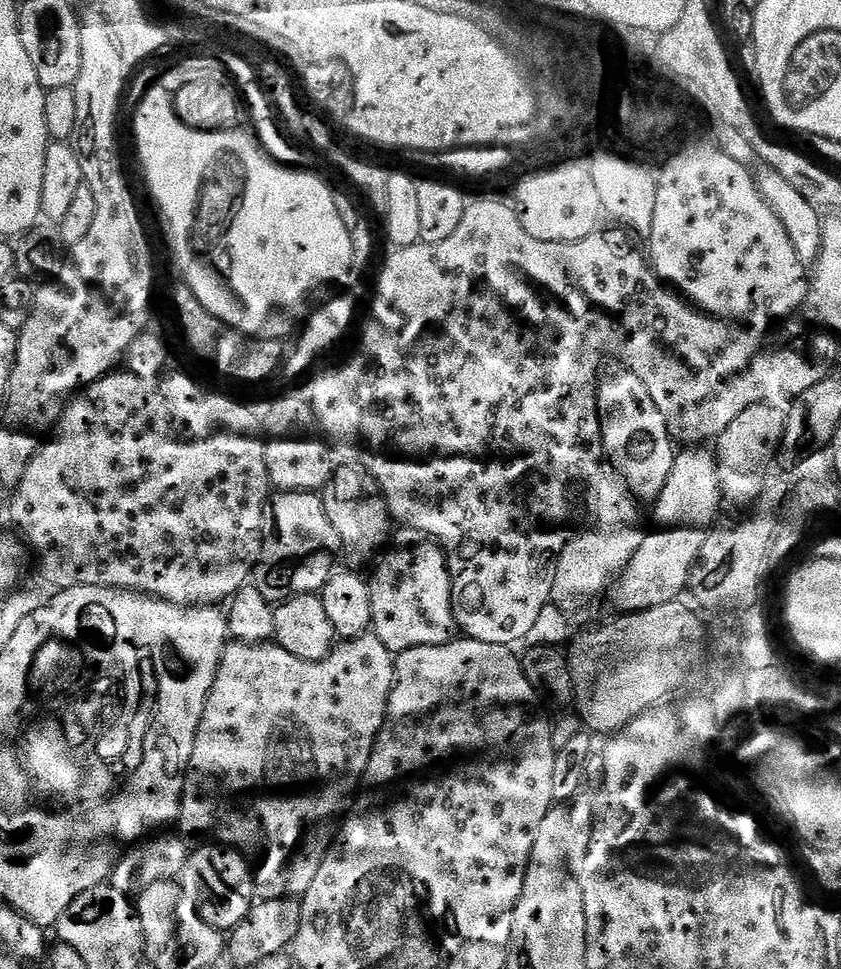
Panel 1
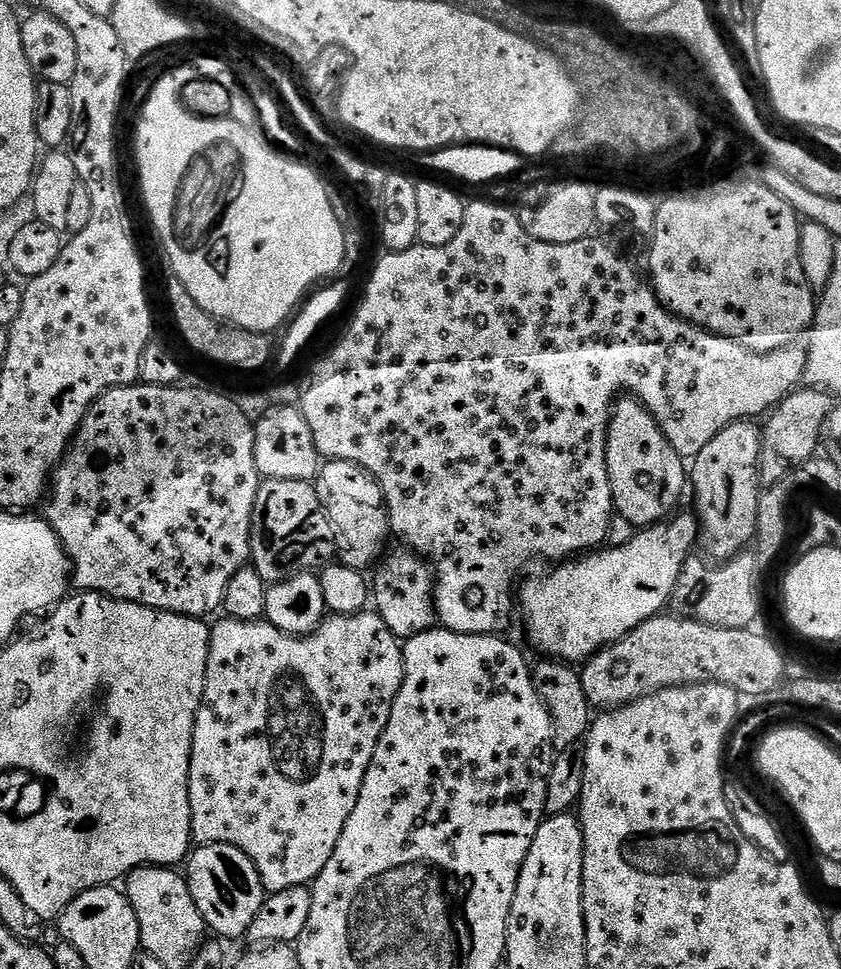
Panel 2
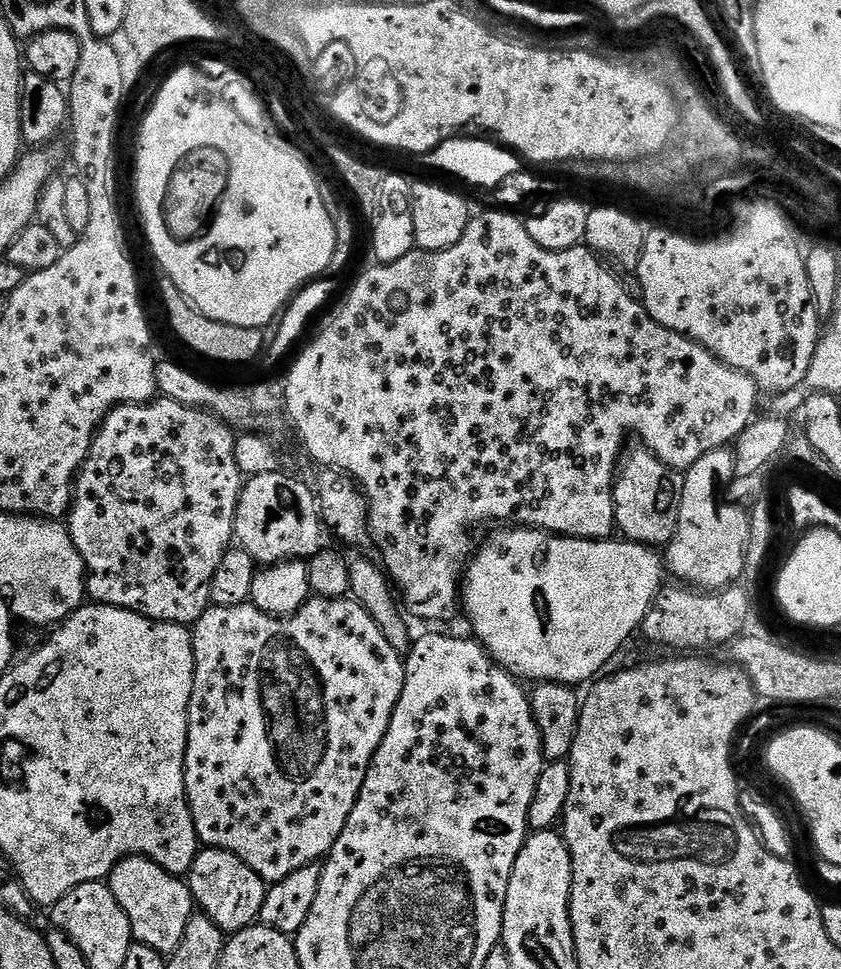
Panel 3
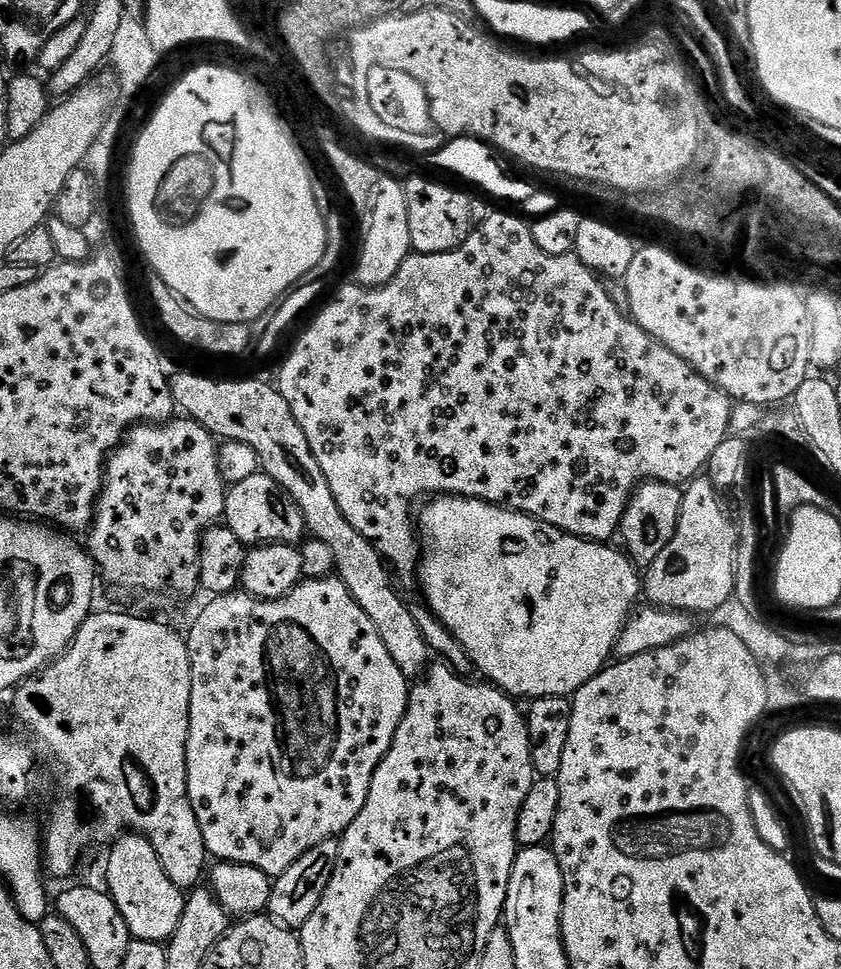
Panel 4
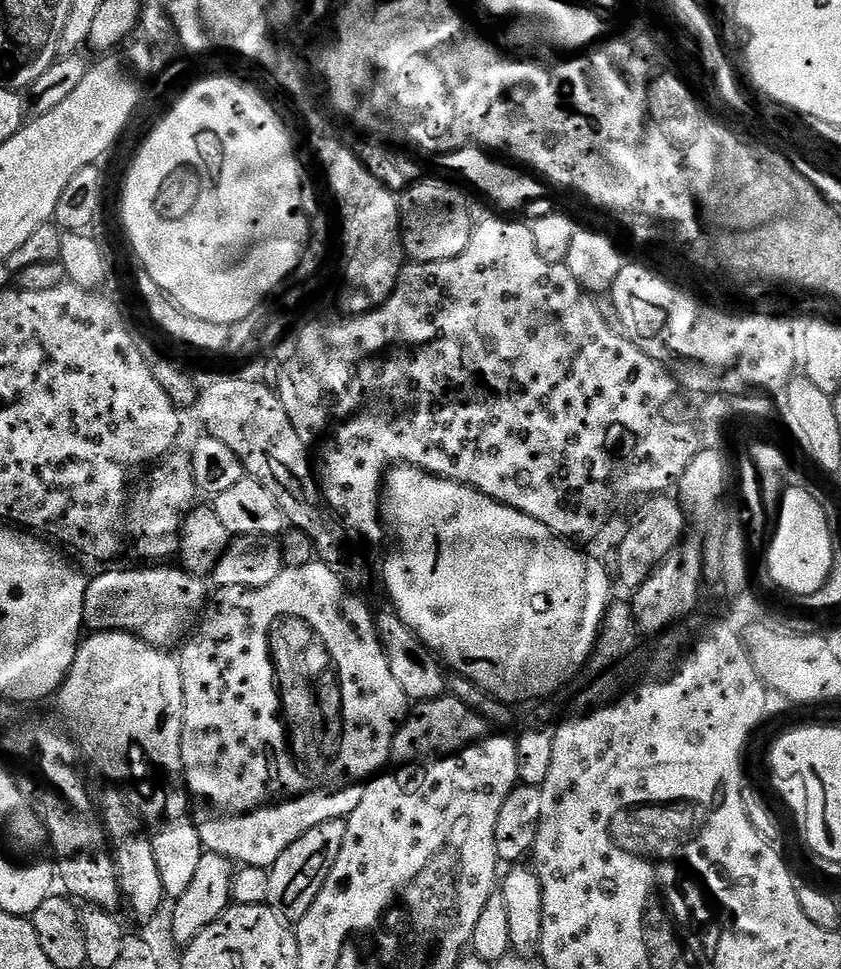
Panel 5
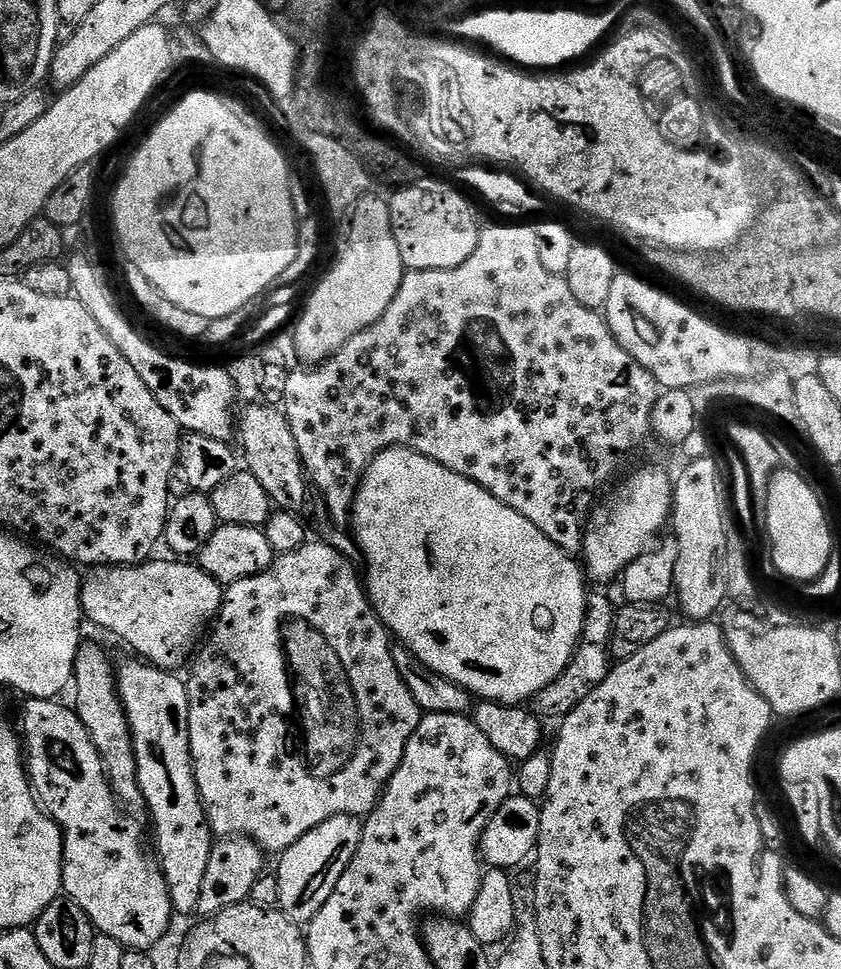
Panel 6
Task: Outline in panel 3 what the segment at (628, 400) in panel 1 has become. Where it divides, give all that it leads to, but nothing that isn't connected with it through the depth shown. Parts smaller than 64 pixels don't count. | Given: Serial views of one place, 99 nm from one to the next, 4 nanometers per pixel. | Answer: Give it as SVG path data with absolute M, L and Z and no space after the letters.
M640 446L637 449L637 452L629 451L623 457L614 481L612 497L616 503L616 528L624 531L622 536L625 541L664 546L676 533L684 478L677 469L667 468L647 448Z

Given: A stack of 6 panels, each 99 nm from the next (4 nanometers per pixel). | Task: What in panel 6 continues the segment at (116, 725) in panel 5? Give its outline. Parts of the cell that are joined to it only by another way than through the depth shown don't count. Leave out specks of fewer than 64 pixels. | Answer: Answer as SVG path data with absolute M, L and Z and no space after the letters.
M139 658L131 659L119 665L118 687L132 731L138 782L156 827L155 851L168 883L172 911L177 916L191 917L196 912L198 898L202 898L202 881L206 878L206 865L210 863L214 833L204 816L192 769L188 689L175 671L155 668Z

